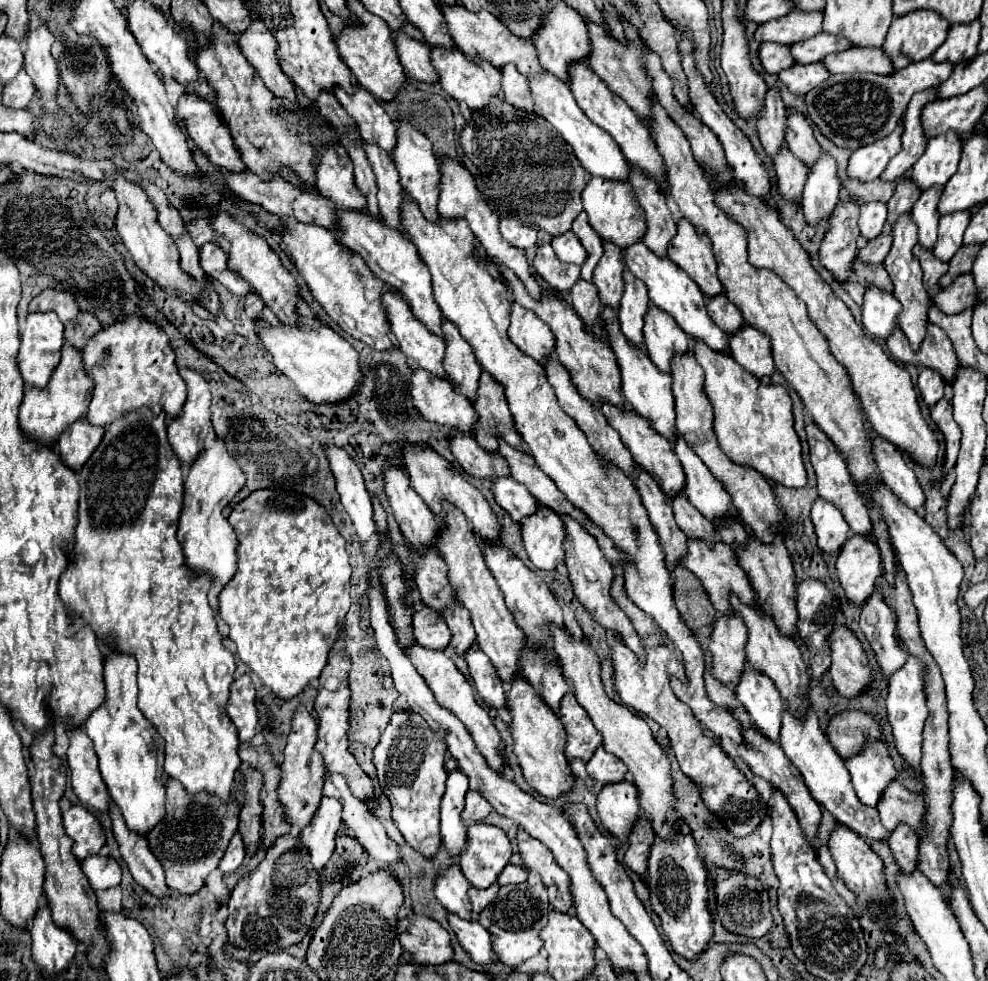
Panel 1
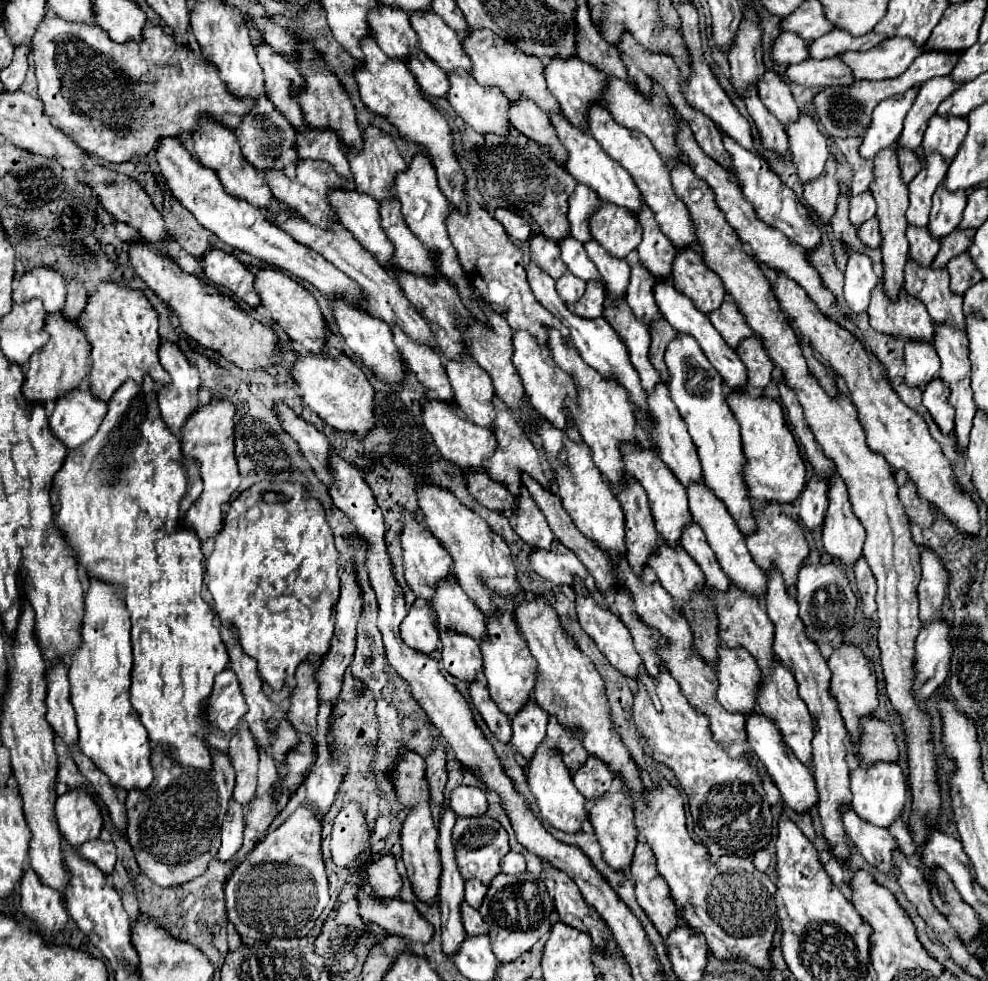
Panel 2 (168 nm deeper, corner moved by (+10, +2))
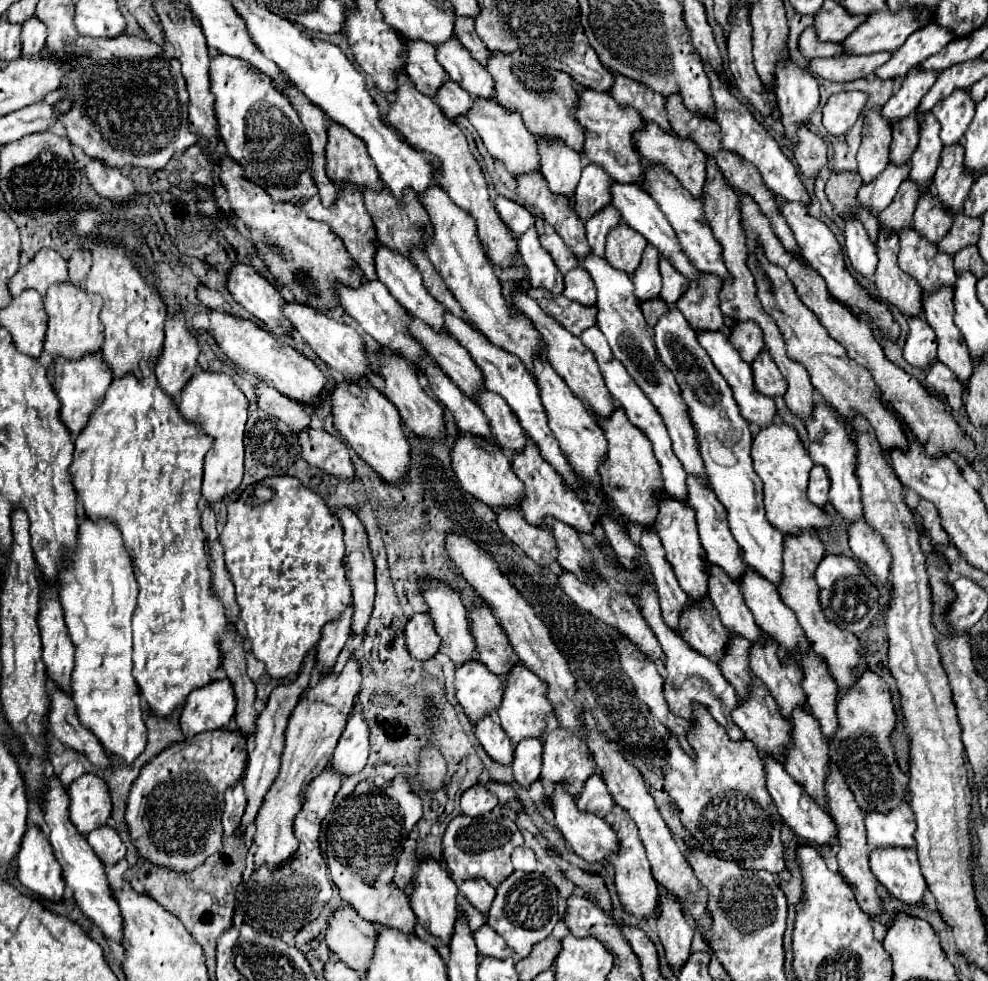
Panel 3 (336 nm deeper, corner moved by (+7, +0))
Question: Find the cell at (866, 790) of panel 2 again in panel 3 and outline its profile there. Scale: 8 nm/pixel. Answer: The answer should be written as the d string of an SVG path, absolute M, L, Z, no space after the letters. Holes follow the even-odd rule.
M908 802L888 814L866 814L864 822L870 848L916 848L916 820Z

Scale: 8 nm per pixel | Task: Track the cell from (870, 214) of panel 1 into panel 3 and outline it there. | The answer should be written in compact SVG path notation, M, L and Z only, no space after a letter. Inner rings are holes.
M888 164L888 168L884 168L884 172L880 172L882 176L876 176L874 182L862 184L858 190L858 202L874 212L882 212L894 198L894 194L898 192L898 186L902 184L902 180L908 178L910 174L910 164Z

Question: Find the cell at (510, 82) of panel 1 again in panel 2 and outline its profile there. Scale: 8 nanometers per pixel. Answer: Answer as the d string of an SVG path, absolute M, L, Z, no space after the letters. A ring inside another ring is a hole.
M519 96L519 100L511 102L509 106L509 118L511 118L511 124L525 136L533 138L539 144L551 146L551 154L557 162L561 164L565 162L565 148L557 140L557 134L553 132L553 126L547 120L547 114L533 100Z

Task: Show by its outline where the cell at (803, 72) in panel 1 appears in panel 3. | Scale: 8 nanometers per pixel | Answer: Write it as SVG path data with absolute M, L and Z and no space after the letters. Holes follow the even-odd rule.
M876 52L862 56L834 56L834 58L816 58L810 62L812 74L832 80L832 82L850 82L872 74L878 66L892 58L892 52Z

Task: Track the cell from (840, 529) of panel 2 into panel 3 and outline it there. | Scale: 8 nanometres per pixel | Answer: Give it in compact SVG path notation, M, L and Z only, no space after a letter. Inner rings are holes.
M816 402L816 408L812 410L812 424L808 424L808 452L814 464L822 464L832 480L830 486L830 504L834 510L838 510L848 522L854 522L862 516L862 502L860 502L860 484L856 476L856 444L848 434L848 428L844 422L834 414L830 404Z

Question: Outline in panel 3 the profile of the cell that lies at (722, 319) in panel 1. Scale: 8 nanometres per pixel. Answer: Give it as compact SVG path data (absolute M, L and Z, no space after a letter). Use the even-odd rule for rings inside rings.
M736 322L728 340L740 352L742 360L748 364L752 364L752 360L764 350L762 332L754 322Z

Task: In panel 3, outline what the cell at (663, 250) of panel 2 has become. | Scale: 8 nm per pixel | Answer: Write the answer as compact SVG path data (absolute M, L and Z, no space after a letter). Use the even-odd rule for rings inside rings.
M660 258L660 272L662 272L660 298L668 306L674 306L676 300L686 292L688 280L684 280L684 276L680 276L680 272L676 272L676 268L672 268L672 264L666 258Z

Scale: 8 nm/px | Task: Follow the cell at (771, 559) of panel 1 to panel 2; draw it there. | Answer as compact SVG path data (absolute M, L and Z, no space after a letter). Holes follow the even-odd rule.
M771 566L769 570L765 570L767 576L767 586L765 586L765 608L767 608L767 616L771 618L771 622L775 624L775 642L773 642L773 650L777 654L777 658L789 666L789 670L793 672L797 684L799 684L799 696L803 698L803 702L807 704L811 716L813 716L813 730L815 730L815 738L813 738L813 760L815 760L815 784L817 784L817 792L819 792L819 816L821 816L821 824L823 824L823 834L827 838L827 842L833 846L835 854L839 858L847 858L849 850L849 838L845 834L843 822L841 822L841 808L845 804L851 802L851 792L849 792L849 766L845 762L845 754L849 750L847 744L847 730L843 724L843 718L837 710L837 704L833 700L833 696L829 694L829 680L831 680L831 670L827 668L827 660L821 656L819 648L805 636L803 624L797 616L797 602L795 598L789 594L785 580L781 576L781 572Z

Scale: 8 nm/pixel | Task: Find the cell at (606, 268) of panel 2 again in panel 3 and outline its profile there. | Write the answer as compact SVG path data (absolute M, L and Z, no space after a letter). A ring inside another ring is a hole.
M608 204L608 208L602 208L592 216L592 220L586 220L586 234L588 242L592 246L592 252L596 256L604 256L604 246L606 246L606 234L620 224L620 212Z

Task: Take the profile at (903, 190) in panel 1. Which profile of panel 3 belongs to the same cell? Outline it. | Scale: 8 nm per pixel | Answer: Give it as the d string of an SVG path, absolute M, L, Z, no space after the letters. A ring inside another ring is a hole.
M916 114L892 124L890 160L894 164L910 162L910 156L912 156L916 144L918 144L918 120L916 120Z

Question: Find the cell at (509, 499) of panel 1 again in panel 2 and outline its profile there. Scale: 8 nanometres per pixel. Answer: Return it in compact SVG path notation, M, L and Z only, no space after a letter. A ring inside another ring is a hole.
M521 486L519 498L517 498L517 514L513 514L513 530L529 544L529 546L539 546L549 550L553 542L553 532L537 508L537 504L531 500L529 492L525 486Z

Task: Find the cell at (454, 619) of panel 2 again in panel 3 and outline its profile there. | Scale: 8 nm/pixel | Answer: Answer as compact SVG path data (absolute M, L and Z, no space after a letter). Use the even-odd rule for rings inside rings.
M486 604L472 610L470 630L478 644L476 646L478 660L482 664L486 664L490 672L494 672L496 676L500 676L504 680L506 674L512 670L512 666L516 666L518 656L516 656L508 636L504 634L504 630L500 628L492 610Z

